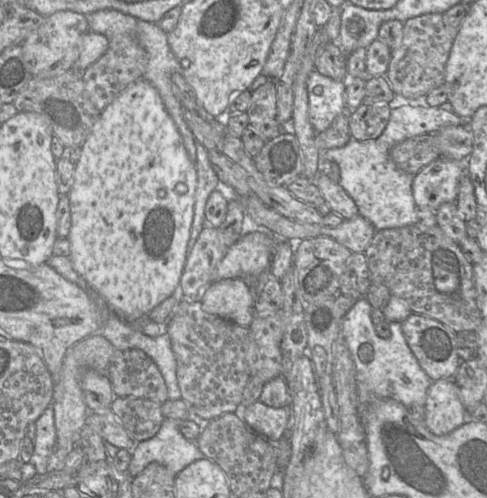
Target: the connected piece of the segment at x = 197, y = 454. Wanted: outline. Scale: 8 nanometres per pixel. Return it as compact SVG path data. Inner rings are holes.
M164 418L157 434L140 441L131 451L127 474L135 478L147 465L157 462L175 477L191 463L206 458L194 441L186 439L179 430L181 420Z

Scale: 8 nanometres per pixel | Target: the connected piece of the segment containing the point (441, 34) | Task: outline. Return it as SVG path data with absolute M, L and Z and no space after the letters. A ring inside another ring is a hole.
M441 13L423 14L404 22L401 44L391 51L386 73L394 95L411 100L424 99L432 89L445 83L446 63L456 34L456 30L444 24Z

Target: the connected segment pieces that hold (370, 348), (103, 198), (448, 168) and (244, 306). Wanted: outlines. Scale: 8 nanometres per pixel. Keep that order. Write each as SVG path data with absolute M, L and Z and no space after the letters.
M391 295L387 306L382 310L385 321L390 325L391 335L387 339L377 335L375 325L371 320L372 309L366 297L360 298L341 320L342 338L351 353L356 368L361 421L366 407L374 399L391 398L406 407L425 405L427 392L432 383L409 348L402 330L402 323L412 314L408 303Z
M140 79L131 84L113 102L101 111L92 130L82 145L82 154L76 163L73 185L69 191L71 229L70 255L75 271L99 294L107 308L128 323L139 321L157 305L167 299L180 285L187 260L187 247L194 217L197 171L184 147L182 137L161 99L158 90L148 81Z
M439 157L423 167L413 178L412 194L417 207L436 211L446 202L456 201L459 180L466 162Z
M241 278L212 282L200 301L204 311L240 326L249 327L254 317L255 295Z

